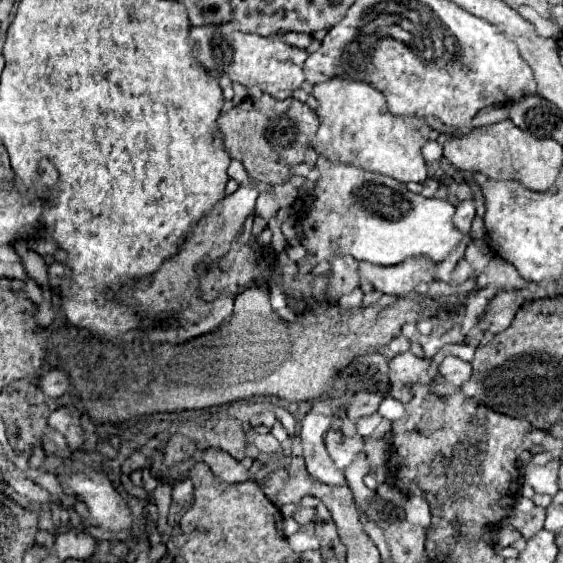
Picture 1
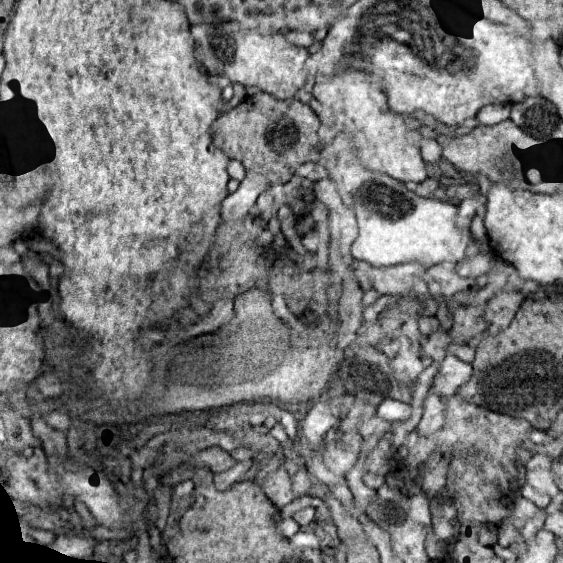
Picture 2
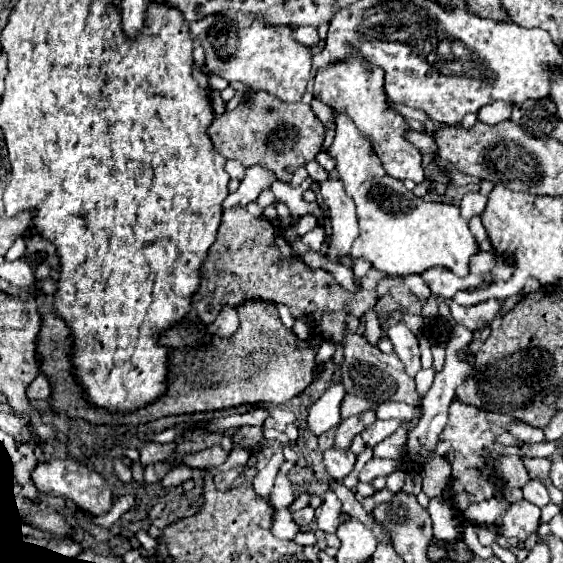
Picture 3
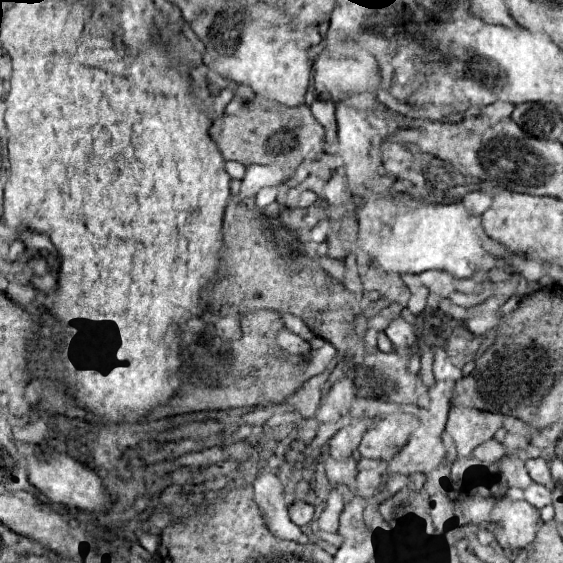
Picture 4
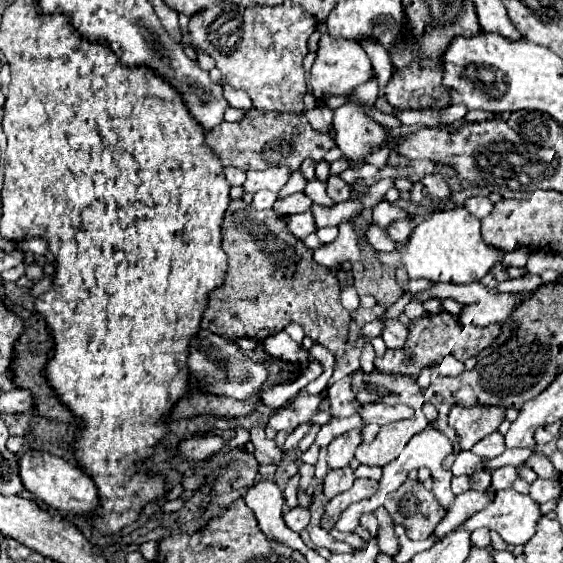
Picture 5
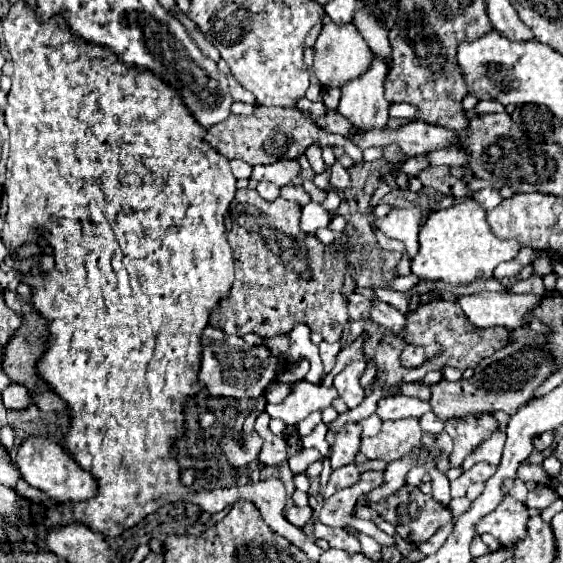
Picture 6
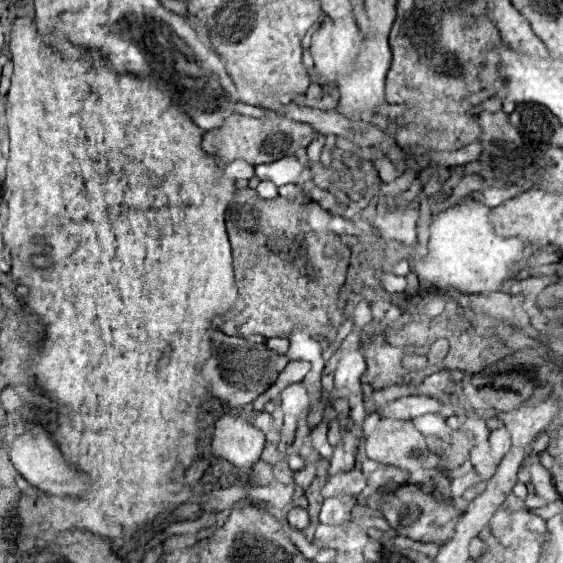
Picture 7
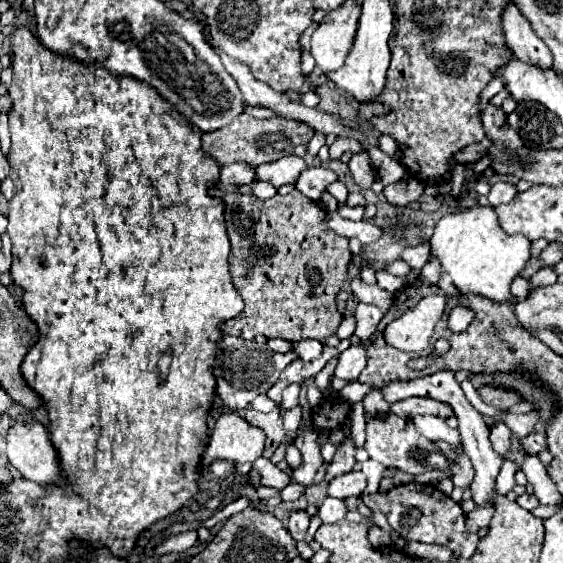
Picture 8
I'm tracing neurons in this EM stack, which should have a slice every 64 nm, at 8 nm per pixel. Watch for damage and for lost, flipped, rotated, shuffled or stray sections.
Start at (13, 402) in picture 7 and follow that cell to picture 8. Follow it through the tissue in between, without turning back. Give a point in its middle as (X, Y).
(0, 404)

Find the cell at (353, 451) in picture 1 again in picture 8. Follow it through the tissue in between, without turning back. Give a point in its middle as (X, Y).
(354, 484)

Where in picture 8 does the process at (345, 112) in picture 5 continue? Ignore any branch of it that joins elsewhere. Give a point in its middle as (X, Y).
(363, 76)

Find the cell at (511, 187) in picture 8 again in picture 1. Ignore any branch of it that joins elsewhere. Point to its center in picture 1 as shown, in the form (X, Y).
(465, 213)

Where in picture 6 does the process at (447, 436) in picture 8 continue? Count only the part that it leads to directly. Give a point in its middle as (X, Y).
(430, 423)

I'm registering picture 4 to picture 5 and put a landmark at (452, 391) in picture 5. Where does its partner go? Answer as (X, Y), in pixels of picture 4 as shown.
(449, 397)

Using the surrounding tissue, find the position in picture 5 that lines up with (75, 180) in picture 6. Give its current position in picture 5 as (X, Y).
(72, 186)

